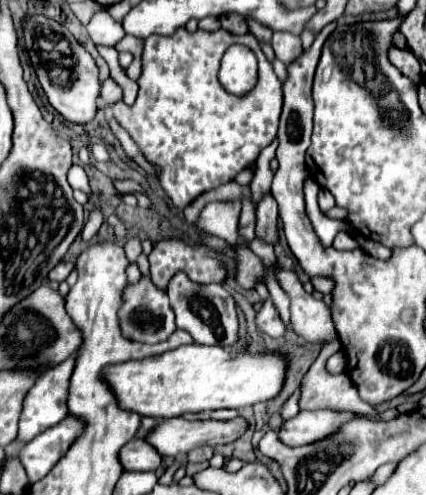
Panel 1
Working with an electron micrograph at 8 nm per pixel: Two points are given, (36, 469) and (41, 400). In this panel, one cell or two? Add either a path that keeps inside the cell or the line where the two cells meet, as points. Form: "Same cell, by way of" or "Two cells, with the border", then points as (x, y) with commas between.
Two cells, with the border (25, 443), (31, 442), (39, 434), (44, 434), (45, 430), (57, 426), (68, 415)

